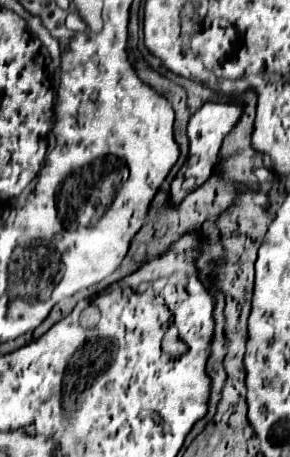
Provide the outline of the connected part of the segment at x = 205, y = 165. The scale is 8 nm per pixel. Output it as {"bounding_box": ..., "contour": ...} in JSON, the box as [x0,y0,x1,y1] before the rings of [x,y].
{"bounding_box":[170,102,240,206],"contour":[[[206,102],[196,114],[192,114],[188,122],[188,140],[190,140],[190,152],[188,152],[188,164],[180,168],[172,182],[172,192],[170,192],[170,204],[178,206],[180,200],[184,200],[194,188],[200,188],[214,172],[214,166],[218,162],[218,150],[222,146],[224,136],[232,130],[236,120],[240,118],[240,104],[220,104],[220,102]]]}

